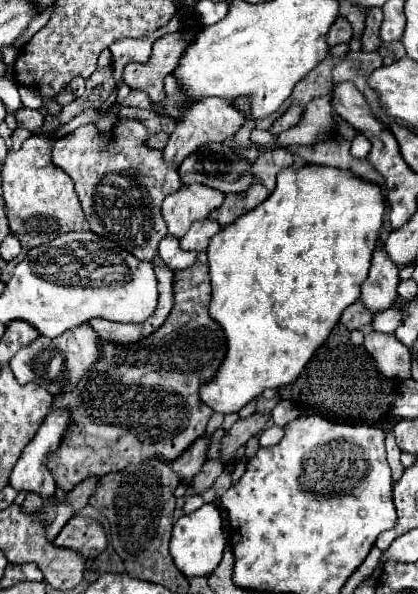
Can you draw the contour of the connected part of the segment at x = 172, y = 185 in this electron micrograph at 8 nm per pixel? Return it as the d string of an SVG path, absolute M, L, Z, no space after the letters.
M120 118L110 130L98 132L94 124L80 126L68 136L54 142L52 160L62 168L76 184L76 194L82 202L90 230L102 238L108 238L132 252L140 260L150 260L158 278L158 308L140 324L116 324L108 320L92 320L92 328L102 340L116 344L134 344L152 332L156 332L168 318L174 304L174 280L172 270L158 258L158 242L168 234L160 206L166 194L176 192L182 182L178 164L162 164L162 150L146 144L146 126L136 118Z

